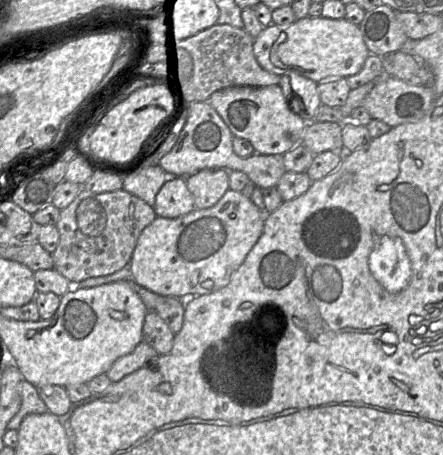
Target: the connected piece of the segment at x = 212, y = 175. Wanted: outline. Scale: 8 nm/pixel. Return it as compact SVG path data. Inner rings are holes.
M225 169L201 170L185 177L195 208L214 206L229 188L229 171Z

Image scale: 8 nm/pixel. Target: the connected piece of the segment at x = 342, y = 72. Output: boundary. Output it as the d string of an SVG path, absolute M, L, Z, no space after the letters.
M322 16L296 20L289 26L270 25L254 39L253 54L265 70L282 76L297 73L316 83L357 74L370 55L359 25Z

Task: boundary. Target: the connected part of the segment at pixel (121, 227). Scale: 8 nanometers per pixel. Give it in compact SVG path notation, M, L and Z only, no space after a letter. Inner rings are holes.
M82 187L76 198L64 209L56 223L59 243L52 253L54 269L78 284L91 277L110 275L126 266L132 257L141 231L157 217L152 206L124 189L94 193Z

